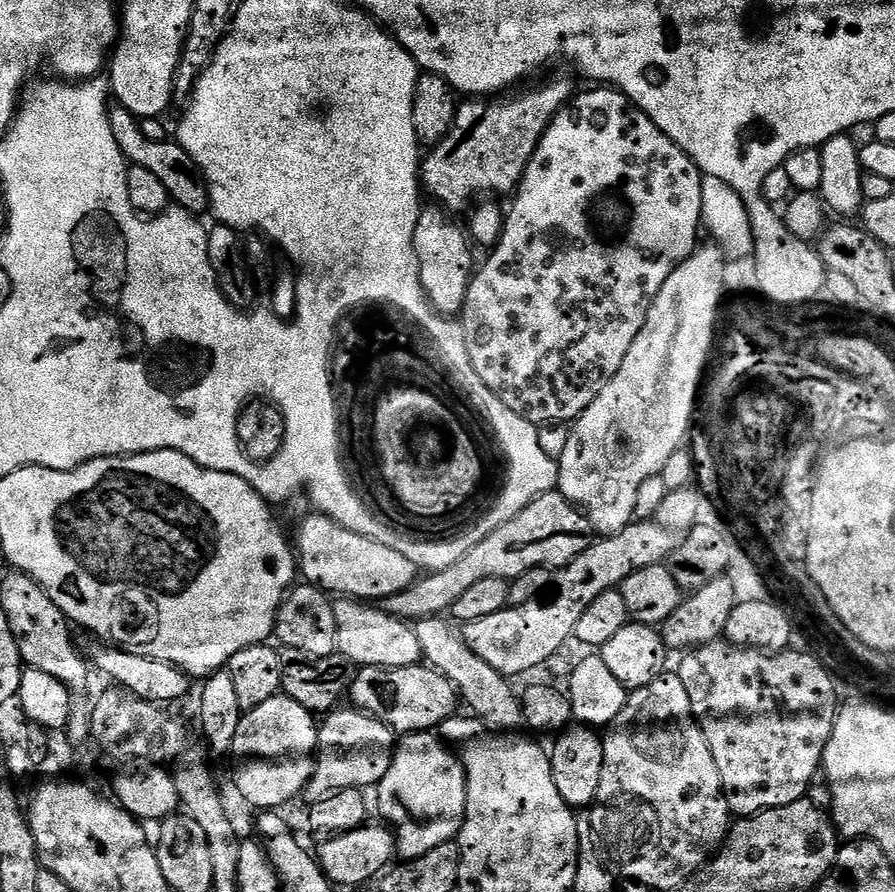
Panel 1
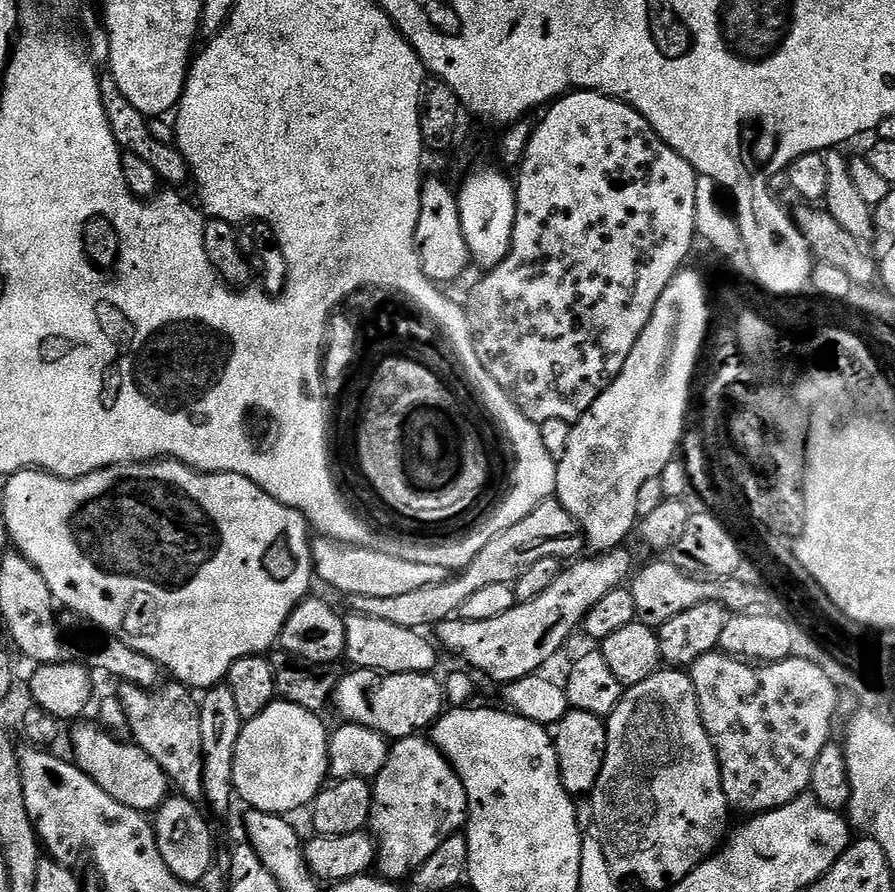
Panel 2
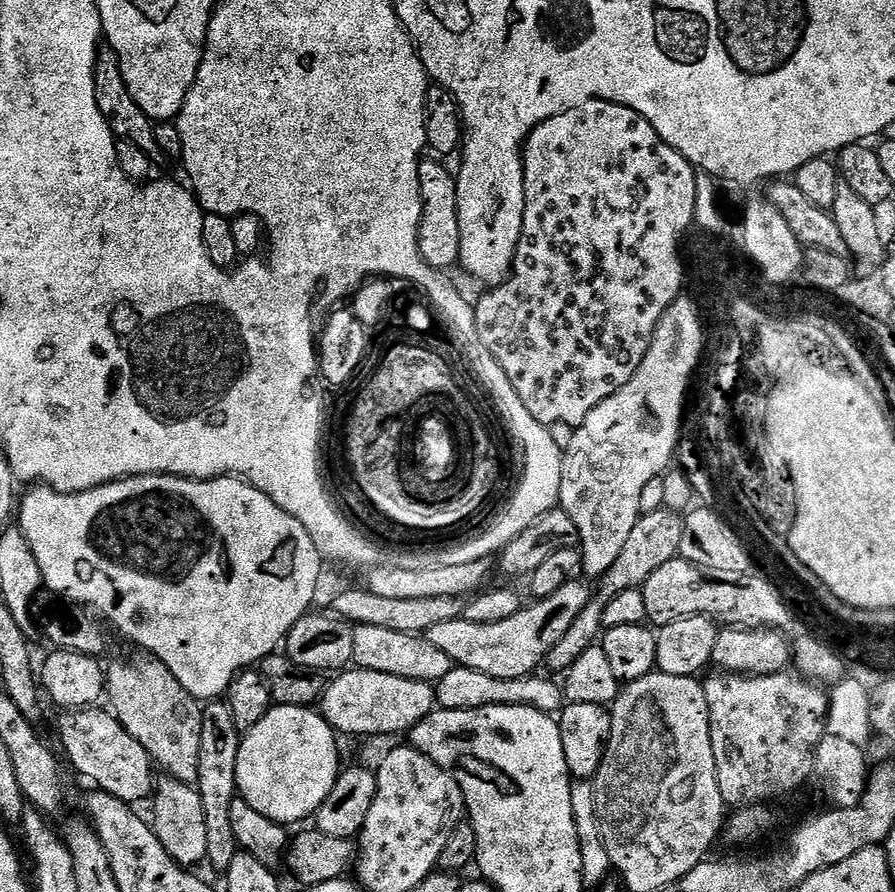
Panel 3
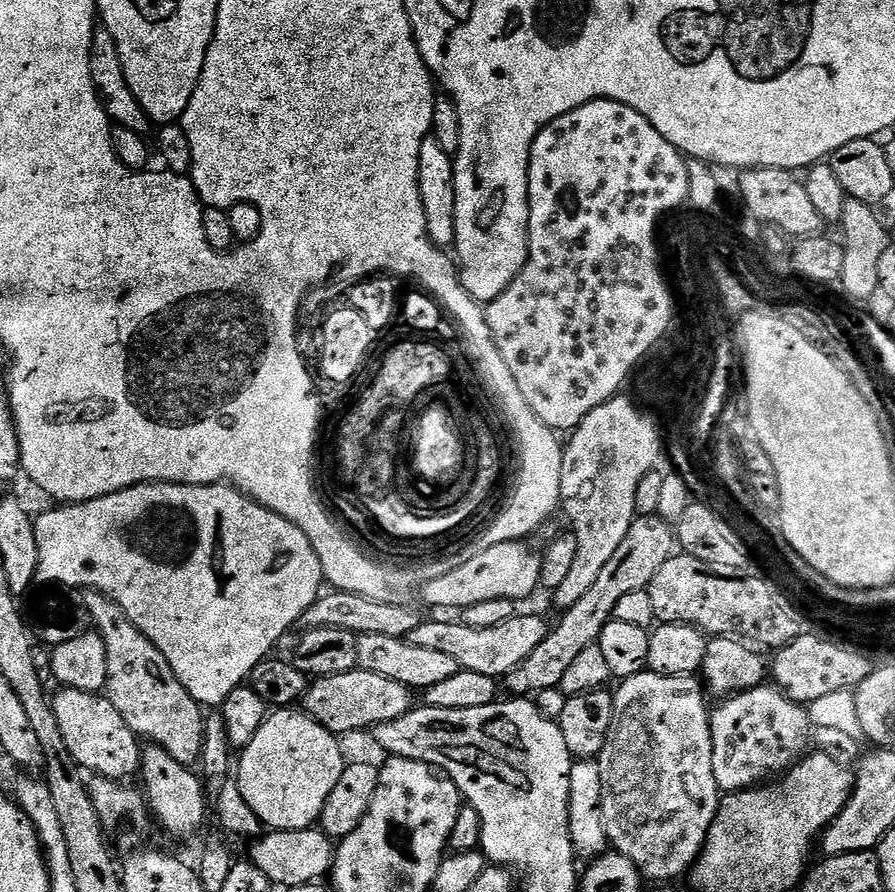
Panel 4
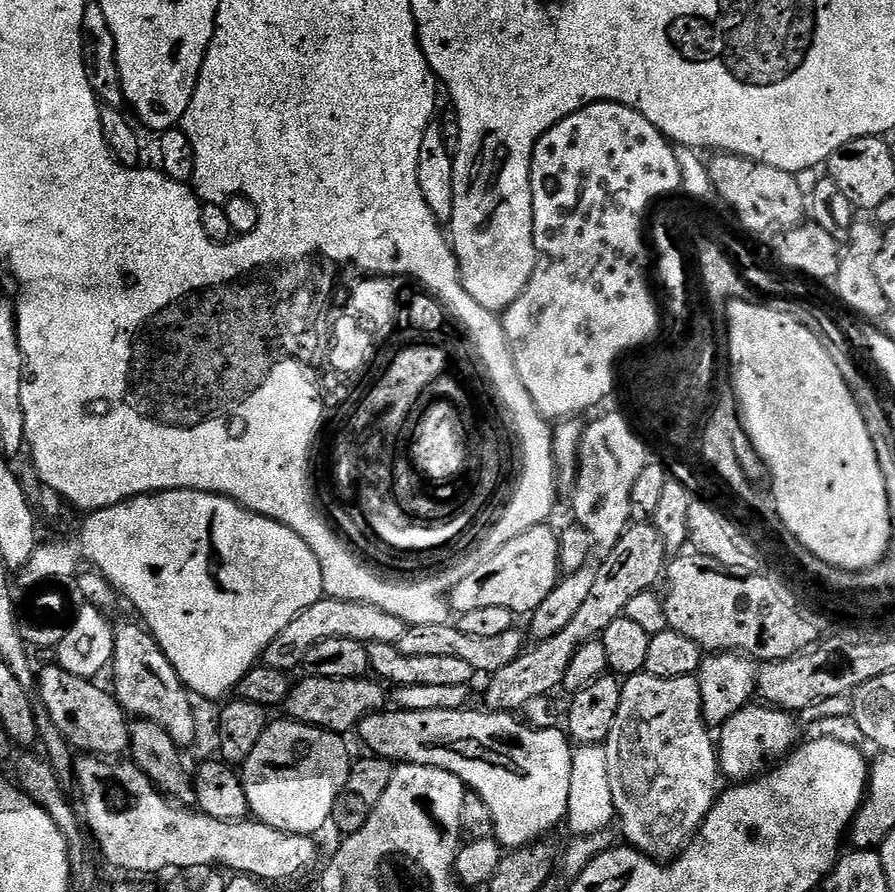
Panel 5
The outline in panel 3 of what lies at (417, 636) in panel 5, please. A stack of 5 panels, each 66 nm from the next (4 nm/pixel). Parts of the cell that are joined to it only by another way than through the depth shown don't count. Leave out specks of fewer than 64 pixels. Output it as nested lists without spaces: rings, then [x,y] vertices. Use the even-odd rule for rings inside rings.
[[[583,579],[571,580],[562,586],[550,598],[536,600],[532,605],[521,607],[518,614],[505,618],[502,622],[483,624],[466,619],[451,620],[430,626],[426,639],[430,646],[444,651],[453,665],[470,670],[478,670],[478,674],[490,674],[490,678],[522,678],[533,675],[539,664],[548,659],[550,650],[562,642],[562,634],[574,626],[578,614],[592,599],[593,589],[584,585]]]

